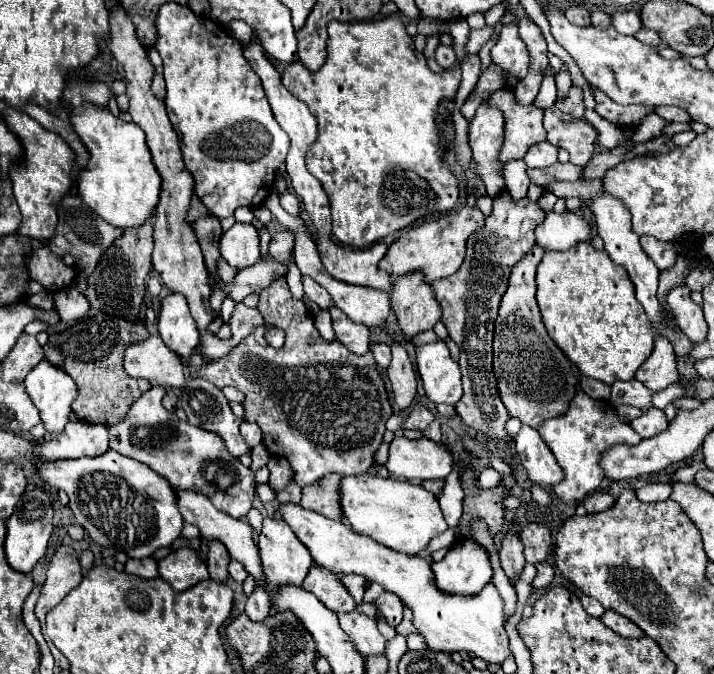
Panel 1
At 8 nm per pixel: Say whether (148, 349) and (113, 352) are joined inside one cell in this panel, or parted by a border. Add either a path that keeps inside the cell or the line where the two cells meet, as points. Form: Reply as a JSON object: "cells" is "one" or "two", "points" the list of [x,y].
{"cells":"two","points":[[150,336],[147,340],[131,344],[125,350],[123,366],[129,376],[148,380],[152,385]]}

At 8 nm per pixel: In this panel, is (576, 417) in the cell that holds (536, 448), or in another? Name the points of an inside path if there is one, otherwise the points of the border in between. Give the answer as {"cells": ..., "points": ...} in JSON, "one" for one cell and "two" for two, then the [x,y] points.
{"cells":"two","points":[[538,430],[564,472],[564,478],[561,482],[552,486],[550,490]]}

